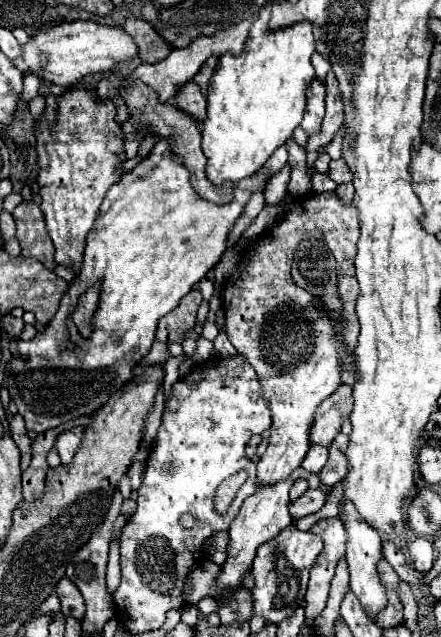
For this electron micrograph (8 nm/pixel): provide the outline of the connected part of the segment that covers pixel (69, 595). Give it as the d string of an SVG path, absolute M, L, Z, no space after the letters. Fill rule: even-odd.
M65 576L65 578L59 580L55 592L57 592L57 598L61 602L61 612L65 616L73 616L73 618L81 620L83 614L85 614L85 602L83 602L77 586Z

